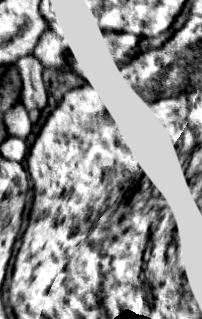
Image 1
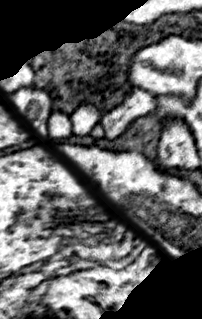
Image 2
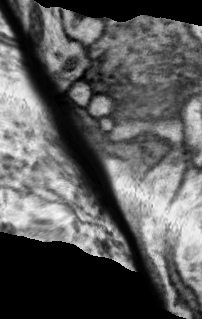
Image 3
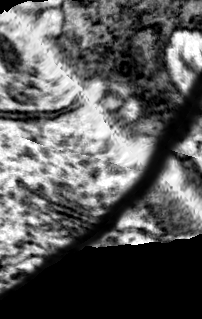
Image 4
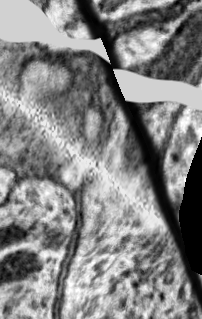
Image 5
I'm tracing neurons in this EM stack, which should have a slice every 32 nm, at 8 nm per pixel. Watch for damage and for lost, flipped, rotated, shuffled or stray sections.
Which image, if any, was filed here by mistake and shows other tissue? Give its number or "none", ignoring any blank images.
none

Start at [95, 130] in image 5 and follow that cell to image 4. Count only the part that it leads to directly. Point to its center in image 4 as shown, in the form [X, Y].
[131, 108]

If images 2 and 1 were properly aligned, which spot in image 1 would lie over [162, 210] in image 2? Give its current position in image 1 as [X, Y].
[157, 82]

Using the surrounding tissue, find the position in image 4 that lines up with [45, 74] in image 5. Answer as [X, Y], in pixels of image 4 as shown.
[150, 50]

